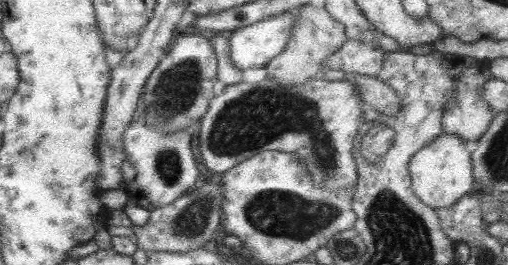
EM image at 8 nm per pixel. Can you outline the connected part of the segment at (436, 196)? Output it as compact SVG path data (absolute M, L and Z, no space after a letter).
M448 133L436 135L432 141L424 143L408 161L408 175L412 193L432 210L451 207L458 199L469 195L475 189L470 153L464 147L465 141Z

